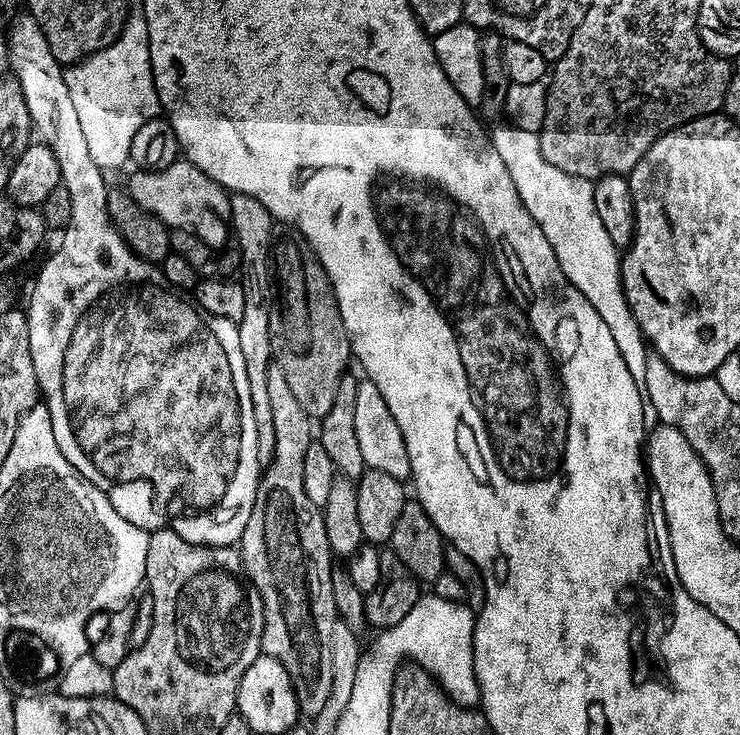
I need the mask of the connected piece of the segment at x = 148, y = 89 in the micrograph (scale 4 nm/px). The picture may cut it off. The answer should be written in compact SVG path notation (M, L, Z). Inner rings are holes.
M129 15L119 38L113 44L100 52L93 52L88 59L71 65L66 72L66 86L74 98L74 106L78 106L78 120L82 122L82 134L86 138L87 148L90 149L90 158L94 158L94 162L102 170L127 165L130 161L130 142L134 142L134 134L138 134L141 126L157 119L162 112L152 77L148 27L144 15Z

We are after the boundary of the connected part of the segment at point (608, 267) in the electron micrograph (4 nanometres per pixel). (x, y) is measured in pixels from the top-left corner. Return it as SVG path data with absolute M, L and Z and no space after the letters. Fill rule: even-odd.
M507 122L497 123L493 128L496 129L490 132L492 145L494 150L498 150L506 170L510 170L510 179L514 182L514 190L518 190L518 198L522 198L530 218L542 226L542 234L546 234L546 242L554 246L554 254L568 281L591 302L594 310L598 310L602 322L610 326L610 334L614 334L618 350L642 394L646 388L648 348L624 296L620 281L621 249L610 242L610 234L606 234L598 218L598 210L594 210L593 181L566 174L558 170L558 166L550 166L550 162L542 158L537 133L515 128Z

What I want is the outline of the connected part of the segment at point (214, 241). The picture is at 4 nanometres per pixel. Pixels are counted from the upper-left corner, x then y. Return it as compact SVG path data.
M178 158L166 170L133 171L133 176L126 183L126 191L142 206L142 210L156 216L169 229L192 232L204 244L214 250L220 250L230 240L230 196L221 184L214 182L198 166L189 160Z

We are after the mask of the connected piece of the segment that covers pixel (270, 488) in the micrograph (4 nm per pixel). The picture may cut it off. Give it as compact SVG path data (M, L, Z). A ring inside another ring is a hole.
M275 362L268 367L266 391L270 397L270 410L274 414L274 454L272 455L272 461L263 469L260 485L256 487L256 501L252 507L250 522L246 522L246 530L240 535L238 551L244 563L245 577L251 580L252 585L260 591L260 597L264 603L264 633L260 643L263 655L270 658L278 658L278 662L282 662L282 666L286 666L286 674L290 674L290 682L294 686L294 694L298 698L298 706L301 713L305 717L314 718L322 710L322 706L326 706L326 698L330 698L330 678L332 677L332 671L330 670L330 630L338 619L336 607L334 606L334 590L332 589L332 573L334 571L332 563L334 563L334 557L332 555L332 547L328 545L328 539L326 538L324 513L321 509L314 506L314 502L310 502L310 498L306 498L306 489L304 489L302 483L302 469L304 469L306 450L314 443L313 421L306 414L306 410L302 410L302 406L298 403L298 398L294 398L286 378L282 375L282 370Z

